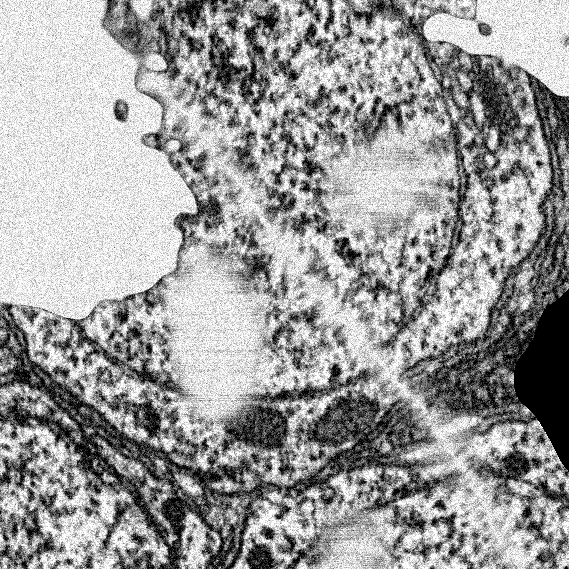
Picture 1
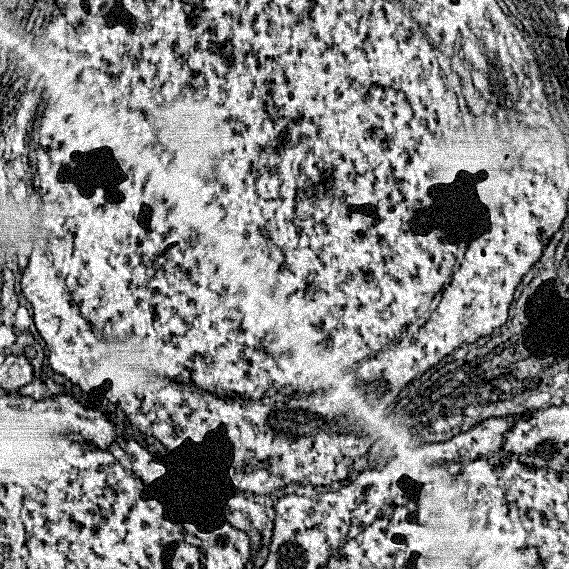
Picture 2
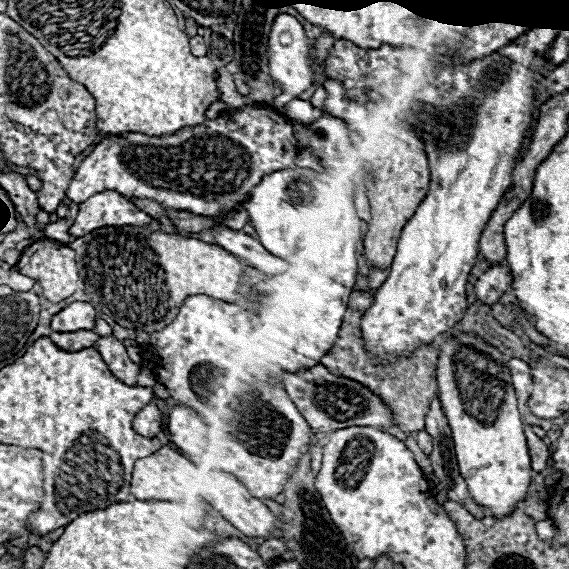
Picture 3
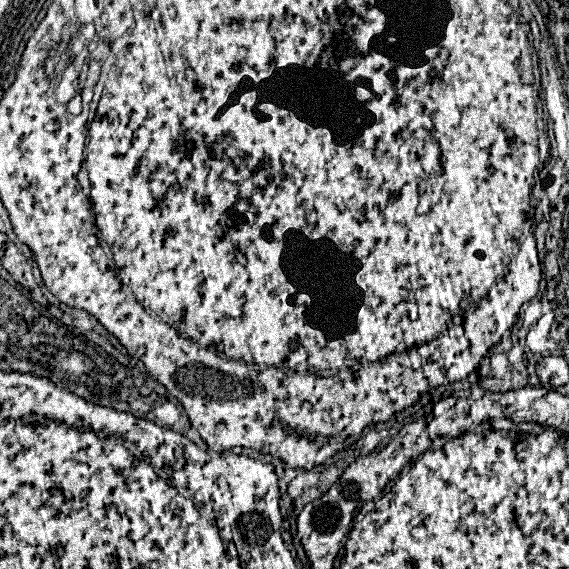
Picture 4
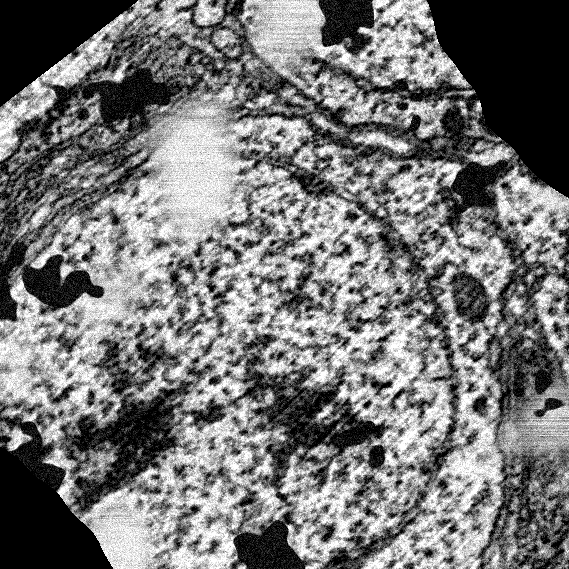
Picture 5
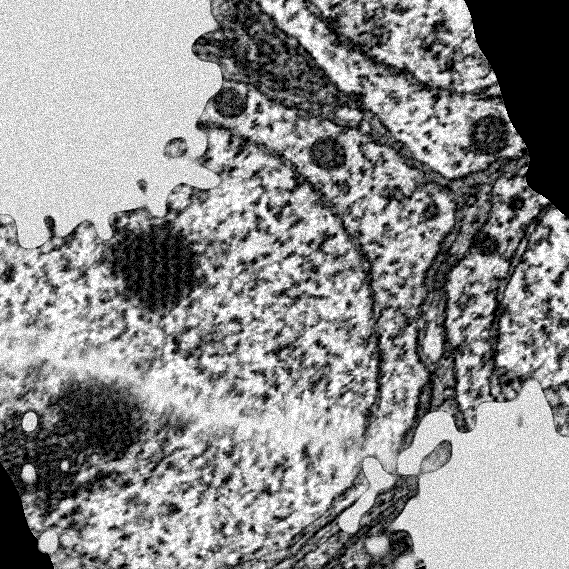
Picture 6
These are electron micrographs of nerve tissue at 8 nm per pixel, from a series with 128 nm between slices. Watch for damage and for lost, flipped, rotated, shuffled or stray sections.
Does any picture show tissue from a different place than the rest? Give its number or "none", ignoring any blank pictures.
3

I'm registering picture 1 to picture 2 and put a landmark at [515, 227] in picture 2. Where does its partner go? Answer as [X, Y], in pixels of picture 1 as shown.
[503, 241]

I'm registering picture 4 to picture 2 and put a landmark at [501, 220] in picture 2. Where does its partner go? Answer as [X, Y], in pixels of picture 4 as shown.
[59, 184]

